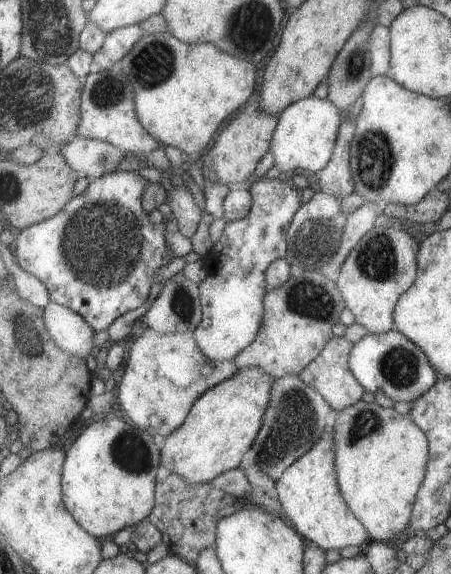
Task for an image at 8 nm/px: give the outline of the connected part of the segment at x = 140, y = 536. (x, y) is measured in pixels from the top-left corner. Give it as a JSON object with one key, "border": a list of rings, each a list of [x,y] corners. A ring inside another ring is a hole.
{"border":[[[143,519],[137,524],[117,531],[113,542],[125,550],[127,545],[134,545],[135,549],[145,554],[155,545],[161,542],[161,533],[156,529],[148,519]]]}

